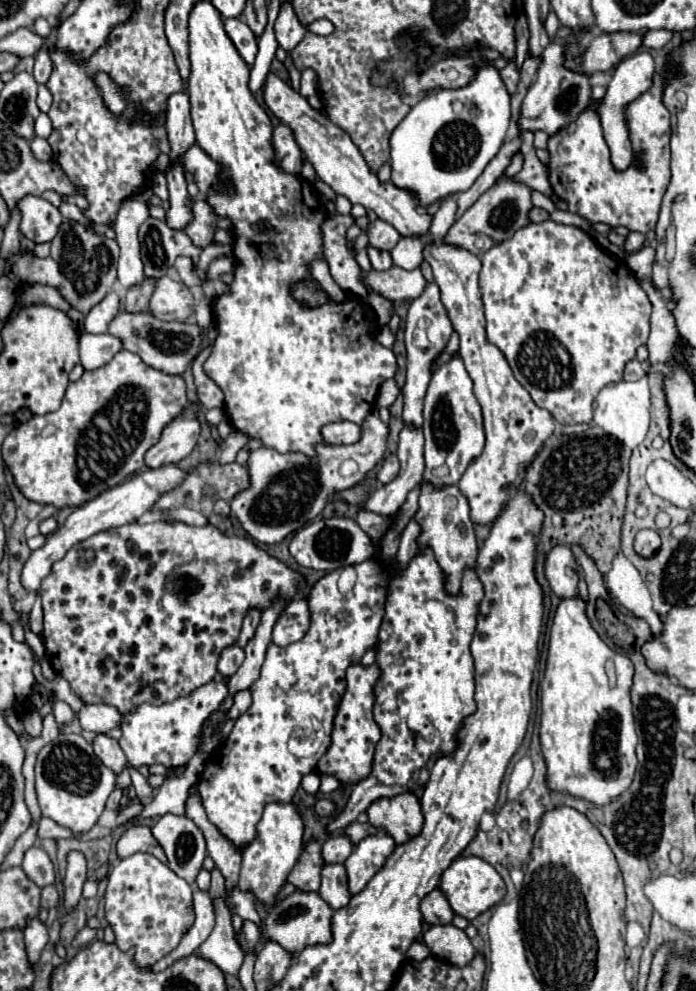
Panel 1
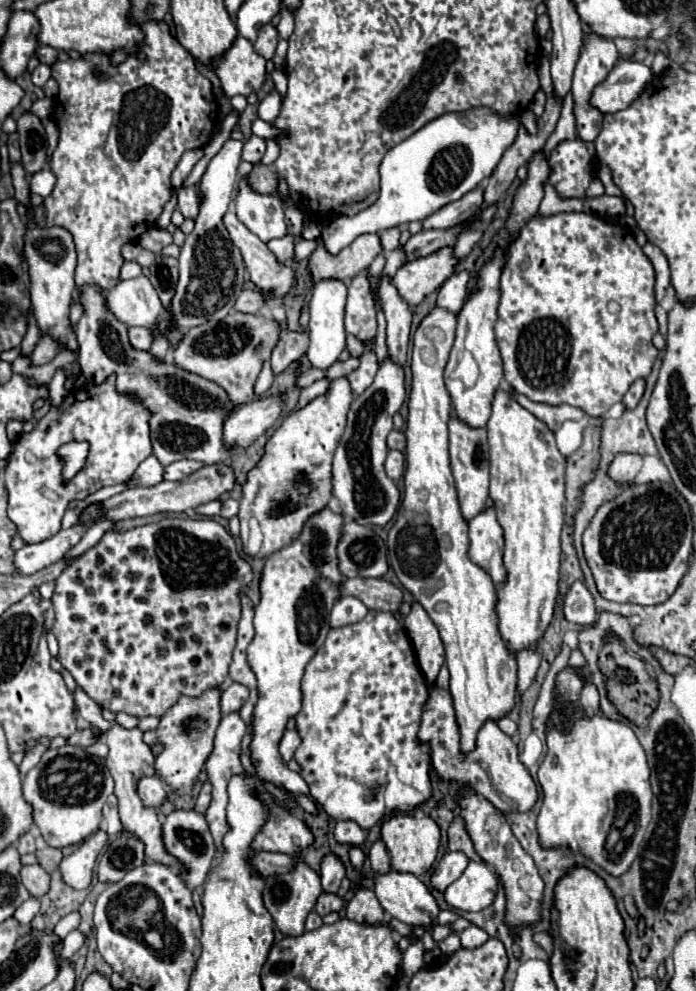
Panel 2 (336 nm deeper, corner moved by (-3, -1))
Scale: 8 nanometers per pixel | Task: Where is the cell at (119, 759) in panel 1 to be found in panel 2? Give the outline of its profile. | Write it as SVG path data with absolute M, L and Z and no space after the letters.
M150 776L150 778L142 778L140 784L138 784L138 794L142 798L142 802L148 806L148 808L160 808L162 802L166 800L168 792L166 792L166 784L156 778L156 776Z

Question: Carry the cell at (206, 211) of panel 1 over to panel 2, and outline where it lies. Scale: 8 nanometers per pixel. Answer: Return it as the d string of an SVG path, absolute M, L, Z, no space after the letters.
M178 186L176 198L178 198L178 208L184 214L184 218L196 218L198 216L200 192L196 186Z

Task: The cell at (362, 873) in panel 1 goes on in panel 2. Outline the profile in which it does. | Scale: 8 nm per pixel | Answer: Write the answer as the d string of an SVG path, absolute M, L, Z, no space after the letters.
M390 870L388 874L374 876L374 882L376 882L374 892L376 892L378 902L382 904L384 912L390 914L396 920L408 924L408 926L422 926L425 932L421 940L425 951L435 948L437 943L432 938L431 928L436 924L440 908L438 908L436 898L432 896L430 888L418 876L414 876L414 874L402 874L402 872L396 872L396 870Z

